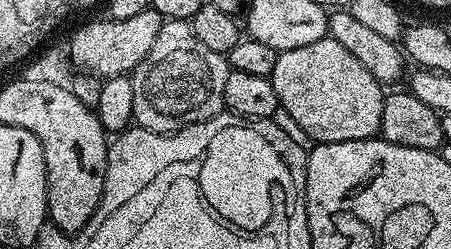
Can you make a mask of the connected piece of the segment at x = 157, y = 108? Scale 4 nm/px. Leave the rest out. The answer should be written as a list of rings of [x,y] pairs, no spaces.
[[[165,20],[147,58],[134,68],[131,79],[135,86],[133,119],[152,132],[178,132],[192,124],[221,115],[225,108],[223,86],[231,69],[224,55],[195,38],[192,23],[187,20]]]

